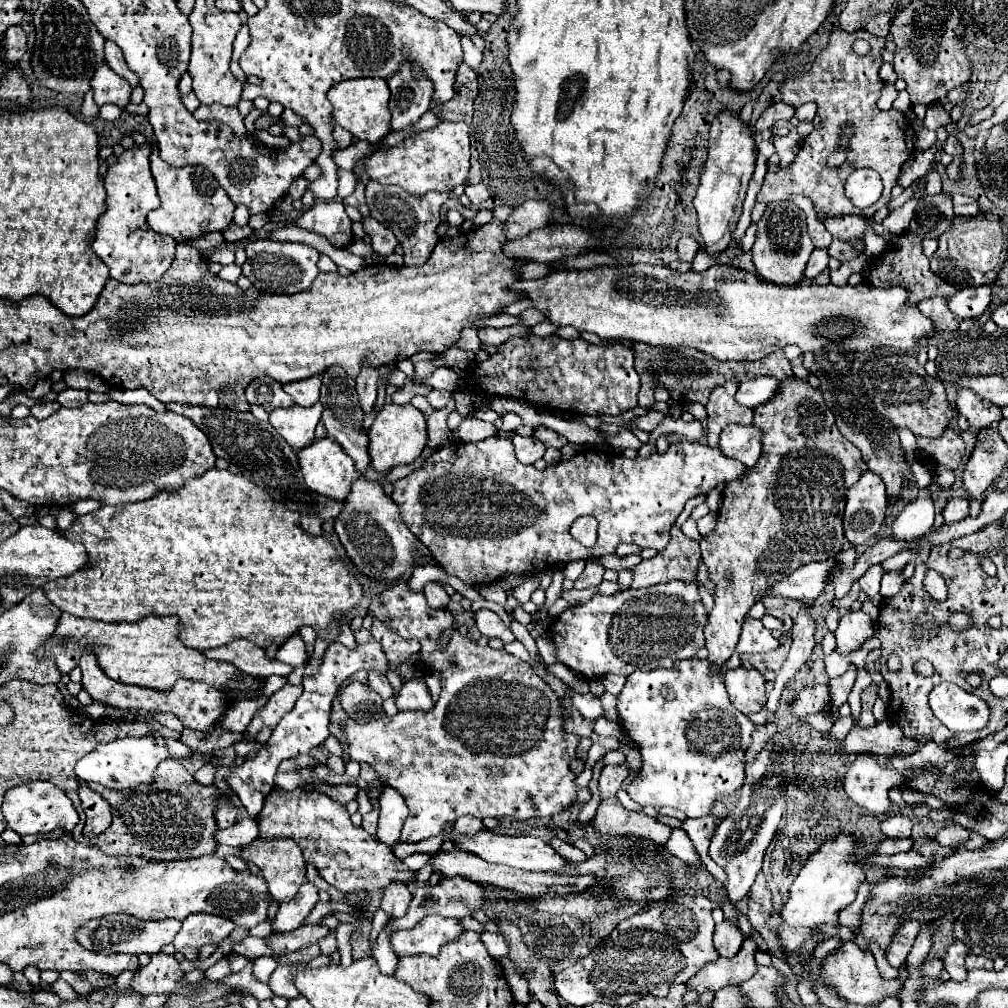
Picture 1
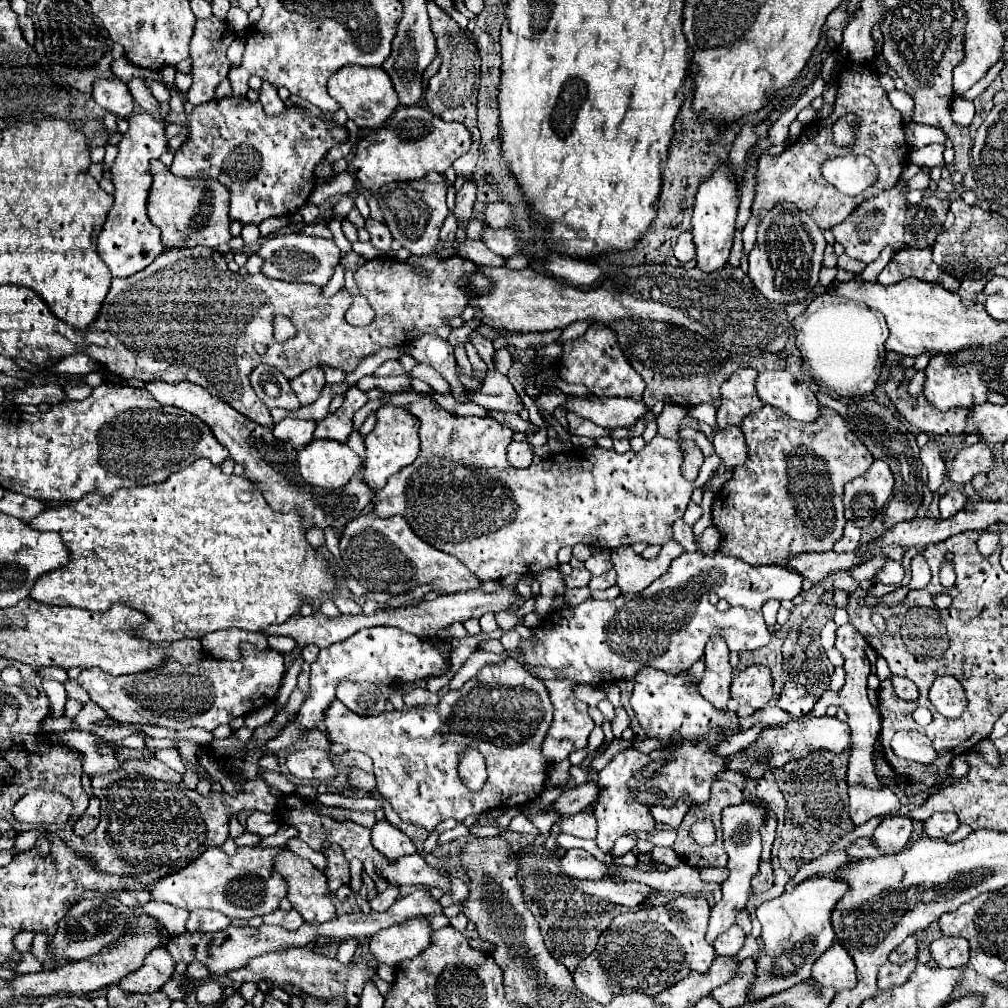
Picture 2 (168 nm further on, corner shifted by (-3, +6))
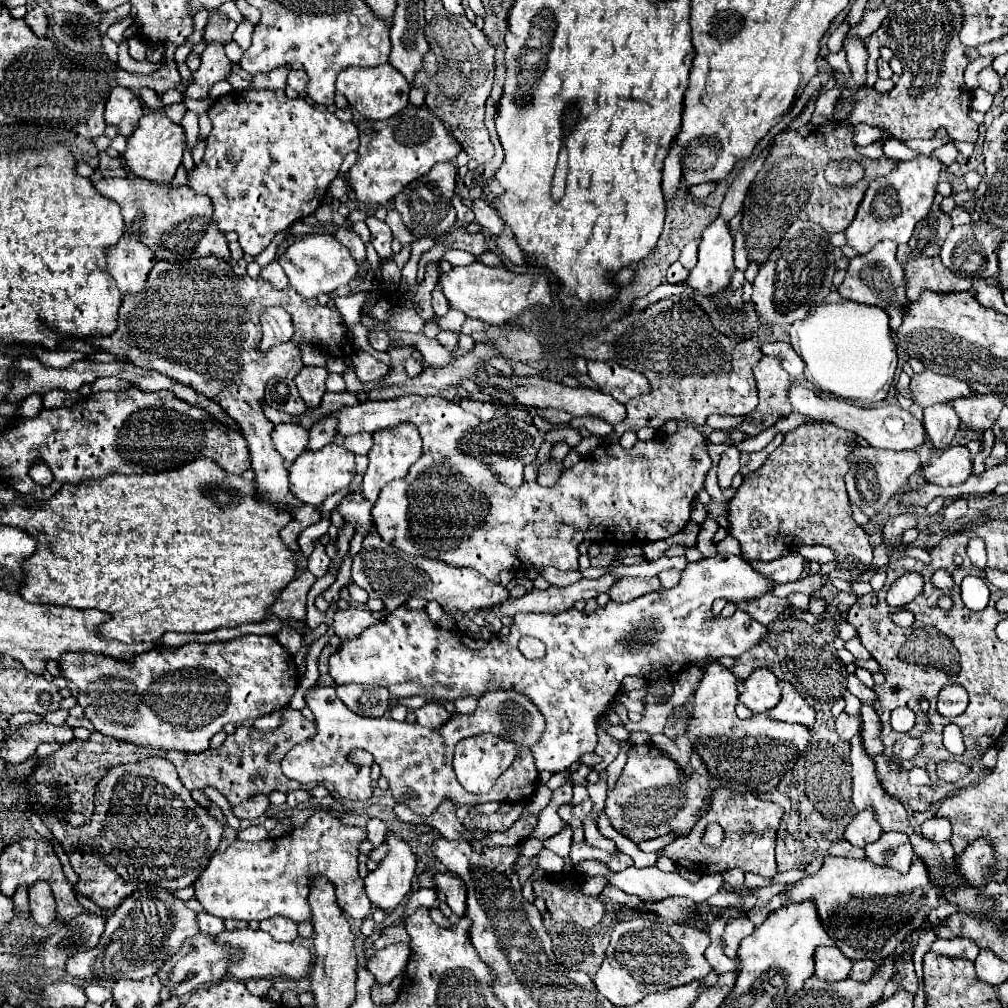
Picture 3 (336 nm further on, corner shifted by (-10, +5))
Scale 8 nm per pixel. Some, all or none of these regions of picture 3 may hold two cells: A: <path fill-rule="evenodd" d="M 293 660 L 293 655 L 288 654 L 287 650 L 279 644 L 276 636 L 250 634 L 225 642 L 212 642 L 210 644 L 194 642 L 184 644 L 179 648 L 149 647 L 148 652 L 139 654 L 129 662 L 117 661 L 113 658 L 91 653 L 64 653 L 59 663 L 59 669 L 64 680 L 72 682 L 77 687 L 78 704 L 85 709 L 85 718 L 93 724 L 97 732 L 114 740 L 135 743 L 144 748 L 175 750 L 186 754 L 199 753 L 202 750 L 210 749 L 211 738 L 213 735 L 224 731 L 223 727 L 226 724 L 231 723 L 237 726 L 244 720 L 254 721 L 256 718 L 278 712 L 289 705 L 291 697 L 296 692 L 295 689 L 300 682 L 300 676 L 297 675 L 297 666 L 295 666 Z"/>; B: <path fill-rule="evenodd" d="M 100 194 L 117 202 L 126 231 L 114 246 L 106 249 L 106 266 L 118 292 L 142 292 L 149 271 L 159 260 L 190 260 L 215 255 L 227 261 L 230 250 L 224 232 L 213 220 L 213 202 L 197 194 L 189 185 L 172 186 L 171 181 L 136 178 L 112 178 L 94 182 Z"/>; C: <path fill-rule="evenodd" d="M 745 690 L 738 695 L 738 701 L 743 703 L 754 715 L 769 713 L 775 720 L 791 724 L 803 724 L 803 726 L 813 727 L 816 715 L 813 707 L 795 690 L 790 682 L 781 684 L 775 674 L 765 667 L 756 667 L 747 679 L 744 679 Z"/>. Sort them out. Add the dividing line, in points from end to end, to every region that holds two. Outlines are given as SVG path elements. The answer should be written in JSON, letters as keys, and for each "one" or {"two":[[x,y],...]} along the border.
{"A":"one","B":{"two":[[126,229],[139,216],[141,218],[141,240],[153,252],[156,258]]},"C":{"two":[[781,684],[779,700],[769,712]]}}

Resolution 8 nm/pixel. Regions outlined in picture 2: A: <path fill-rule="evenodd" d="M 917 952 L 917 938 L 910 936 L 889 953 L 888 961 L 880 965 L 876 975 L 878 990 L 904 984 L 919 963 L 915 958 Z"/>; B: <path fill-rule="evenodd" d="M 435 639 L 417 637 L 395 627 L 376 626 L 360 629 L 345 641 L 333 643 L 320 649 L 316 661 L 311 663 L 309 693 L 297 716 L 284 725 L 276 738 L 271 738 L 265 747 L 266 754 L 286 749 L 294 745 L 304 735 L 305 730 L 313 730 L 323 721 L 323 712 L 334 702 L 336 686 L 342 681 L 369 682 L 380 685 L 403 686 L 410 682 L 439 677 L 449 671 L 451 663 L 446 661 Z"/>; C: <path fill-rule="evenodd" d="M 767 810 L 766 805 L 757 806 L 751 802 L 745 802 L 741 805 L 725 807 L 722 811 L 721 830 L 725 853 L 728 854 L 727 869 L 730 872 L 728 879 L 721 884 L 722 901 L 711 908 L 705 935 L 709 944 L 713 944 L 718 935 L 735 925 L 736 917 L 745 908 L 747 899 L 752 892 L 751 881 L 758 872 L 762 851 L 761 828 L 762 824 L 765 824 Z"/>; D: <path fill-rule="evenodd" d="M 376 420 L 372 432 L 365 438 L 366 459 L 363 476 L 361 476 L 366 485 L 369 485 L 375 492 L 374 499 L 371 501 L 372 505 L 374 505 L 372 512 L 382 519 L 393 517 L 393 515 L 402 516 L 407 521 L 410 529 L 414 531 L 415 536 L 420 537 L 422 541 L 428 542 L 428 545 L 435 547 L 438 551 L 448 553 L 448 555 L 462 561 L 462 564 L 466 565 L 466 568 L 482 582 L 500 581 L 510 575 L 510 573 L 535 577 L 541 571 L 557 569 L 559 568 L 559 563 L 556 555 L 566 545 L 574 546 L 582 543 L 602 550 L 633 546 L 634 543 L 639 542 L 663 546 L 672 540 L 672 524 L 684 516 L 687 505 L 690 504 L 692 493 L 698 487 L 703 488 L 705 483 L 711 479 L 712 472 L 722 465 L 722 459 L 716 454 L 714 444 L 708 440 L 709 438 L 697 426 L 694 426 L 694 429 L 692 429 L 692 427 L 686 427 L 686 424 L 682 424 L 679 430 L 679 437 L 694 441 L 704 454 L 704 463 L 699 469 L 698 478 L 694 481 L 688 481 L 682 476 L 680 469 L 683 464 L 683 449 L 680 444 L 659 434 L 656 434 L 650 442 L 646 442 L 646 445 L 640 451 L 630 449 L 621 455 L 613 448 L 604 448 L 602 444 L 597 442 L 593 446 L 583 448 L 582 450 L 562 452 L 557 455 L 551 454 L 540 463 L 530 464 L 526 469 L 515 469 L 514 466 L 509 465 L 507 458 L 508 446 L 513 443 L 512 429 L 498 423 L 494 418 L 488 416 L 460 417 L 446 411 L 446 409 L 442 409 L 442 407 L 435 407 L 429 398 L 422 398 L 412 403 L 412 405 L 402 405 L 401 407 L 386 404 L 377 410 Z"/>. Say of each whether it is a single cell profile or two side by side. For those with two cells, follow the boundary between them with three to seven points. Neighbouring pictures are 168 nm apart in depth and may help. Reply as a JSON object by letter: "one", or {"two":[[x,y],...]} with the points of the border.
{"A":{"two":[[915,958],[911,958],[901,965],[888,961]]},"B":"one","C":"one","D":{"two":[[401,407],[419,422],[419,451],[416,458],[410,464],[394,472],[375,492]]}}

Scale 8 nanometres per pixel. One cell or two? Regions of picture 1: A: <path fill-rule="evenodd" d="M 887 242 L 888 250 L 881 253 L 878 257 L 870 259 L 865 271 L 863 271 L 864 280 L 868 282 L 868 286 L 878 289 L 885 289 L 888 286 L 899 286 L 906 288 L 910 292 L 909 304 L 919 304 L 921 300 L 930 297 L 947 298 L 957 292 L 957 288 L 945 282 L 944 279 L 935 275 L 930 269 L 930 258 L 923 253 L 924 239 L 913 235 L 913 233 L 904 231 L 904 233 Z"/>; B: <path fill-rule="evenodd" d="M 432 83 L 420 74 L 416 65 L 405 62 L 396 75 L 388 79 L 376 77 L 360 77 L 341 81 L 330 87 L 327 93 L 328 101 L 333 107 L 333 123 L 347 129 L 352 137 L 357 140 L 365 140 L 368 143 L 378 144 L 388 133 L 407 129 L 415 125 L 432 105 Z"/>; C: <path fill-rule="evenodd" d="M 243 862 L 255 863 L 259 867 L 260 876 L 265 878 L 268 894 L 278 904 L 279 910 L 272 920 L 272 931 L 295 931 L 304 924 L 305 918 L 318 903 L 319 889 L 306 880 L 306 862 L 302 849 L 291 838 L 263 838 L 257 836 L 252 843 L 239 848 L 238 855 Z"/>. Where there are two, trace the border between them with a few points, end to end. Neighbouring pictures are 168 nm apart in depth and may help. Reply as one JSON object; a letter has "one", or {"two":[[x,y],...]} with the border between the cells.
{"A":"one","B":{"two":[[386,79],[389,89],[388,111],[390,114],[390,131]]},"C":{"two":[[306,881],[298,888],[298,891],[292,898],[278,904]]}}

